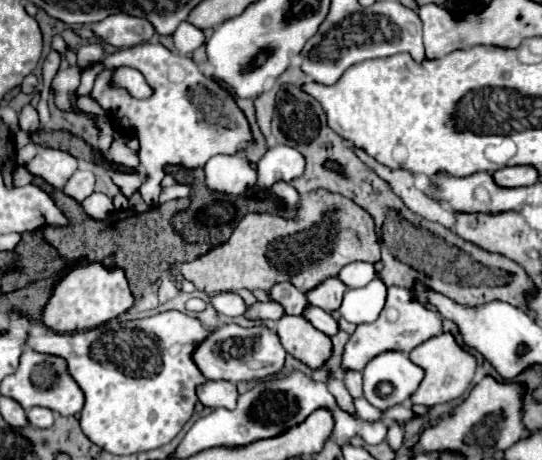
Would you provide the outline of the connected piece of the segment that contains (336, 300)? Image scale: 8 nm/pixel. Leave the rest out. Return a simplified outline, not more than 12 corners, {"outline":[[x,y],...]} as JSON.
{"outline":[[339,278],[317,284],[309,304],[331,312],[341,306],[345,284]]}

